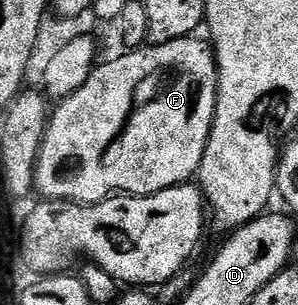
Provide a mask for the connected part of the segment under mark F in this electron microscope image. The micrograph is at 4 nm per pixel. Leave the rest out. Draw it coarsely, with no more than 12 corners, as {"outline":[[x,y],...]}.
{"outline":[[198,36],[95,65],[34,184],[102,202],[189,183],[218,62]]}

